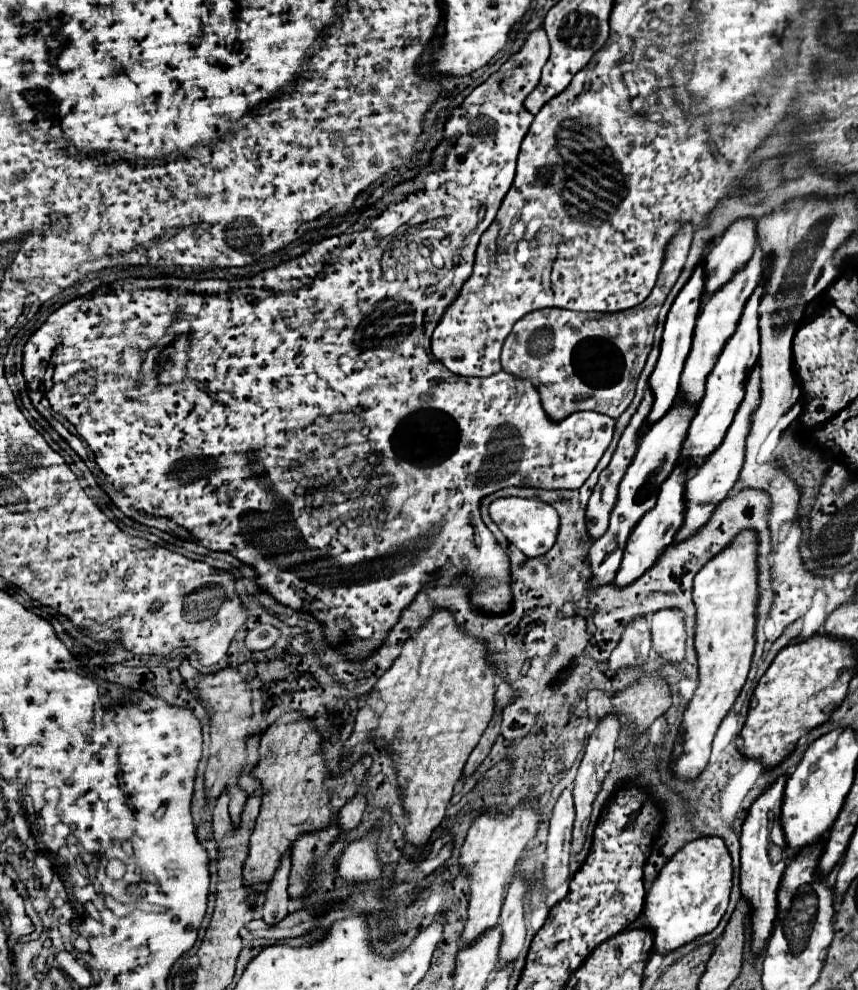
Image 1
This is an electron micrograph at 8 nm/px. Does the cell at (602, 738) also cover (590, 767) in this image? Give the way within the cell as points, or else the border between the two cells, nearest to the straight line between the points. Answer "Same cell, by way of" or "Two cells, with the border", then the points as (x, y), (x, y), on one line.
Same cell, by way of (592, 755)

